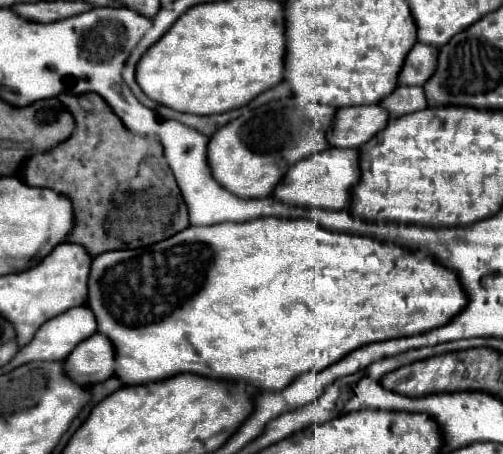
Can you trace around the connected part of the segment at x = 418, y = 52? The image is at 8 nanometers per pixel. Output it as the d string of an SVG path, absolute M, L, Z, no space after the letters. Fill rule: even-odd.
M415 44L405 58L403 70L397 78L397 86L423 84L435 70L435 48Z

